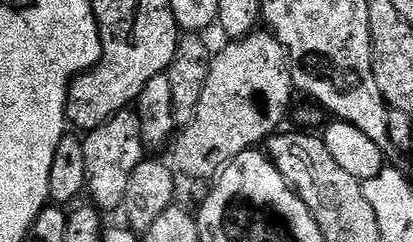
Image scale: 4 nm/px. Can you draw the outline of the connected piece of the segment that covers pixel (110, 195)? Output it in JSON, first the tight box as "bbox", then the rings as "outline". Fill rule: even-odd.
{"bbox":[83,112,146,211],"outline":[[[135,112],[115,113],[97,129],[87,130],[83,138],[86,157],[86,193],[91,204],[101,211],[119,210],[124,204],[126,187],[130,187],[130,175],[134,167],[145,160],[146,146],[140,136],[140,119]]]}

